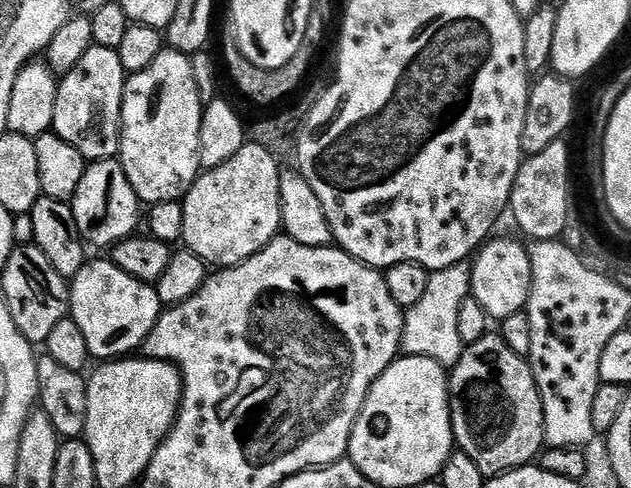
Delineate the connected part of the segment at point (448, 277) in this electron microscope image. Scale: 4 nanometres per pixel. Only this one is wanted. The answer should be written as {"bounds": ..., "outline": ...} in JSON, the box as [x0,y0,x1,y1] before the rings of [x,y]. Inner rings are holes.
{"bounds":[402,261,471,369],"outline":[[[468,261],[454,264],[445,270],[429,274],[425,295],[417,306],[404,315],[402,351],[406,355],[431,357],[447,369],[460,360],[465,345],[461,342],[457,327],[457,313],[461,302],[468,299],[471,288],[471,264]]]}

